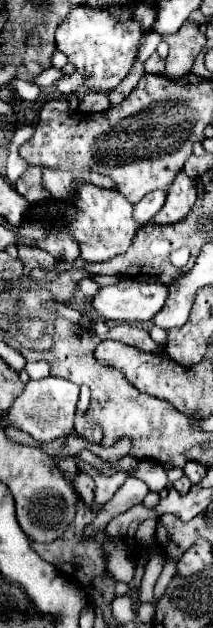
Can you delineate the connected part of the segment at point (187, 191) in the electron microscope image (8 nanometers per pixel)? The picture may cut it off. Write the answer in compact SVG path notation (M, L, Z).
M180 171L174 177L172 185L168 187L166 203L158 211L158 215L154 215L154 221L156 223L176 223L186 217L186 213L190 211L194 201L196 201L194 181L184 171Z

